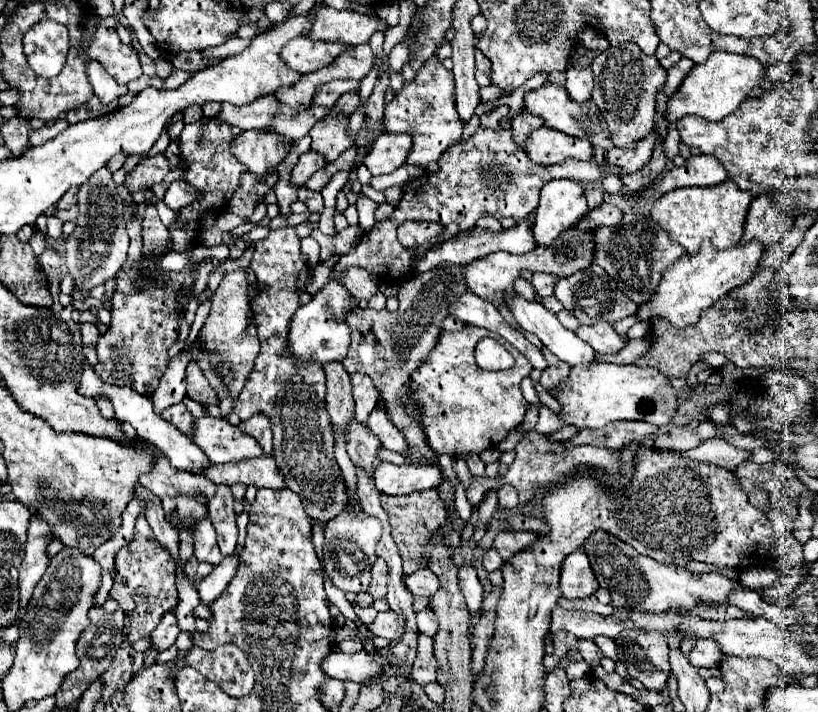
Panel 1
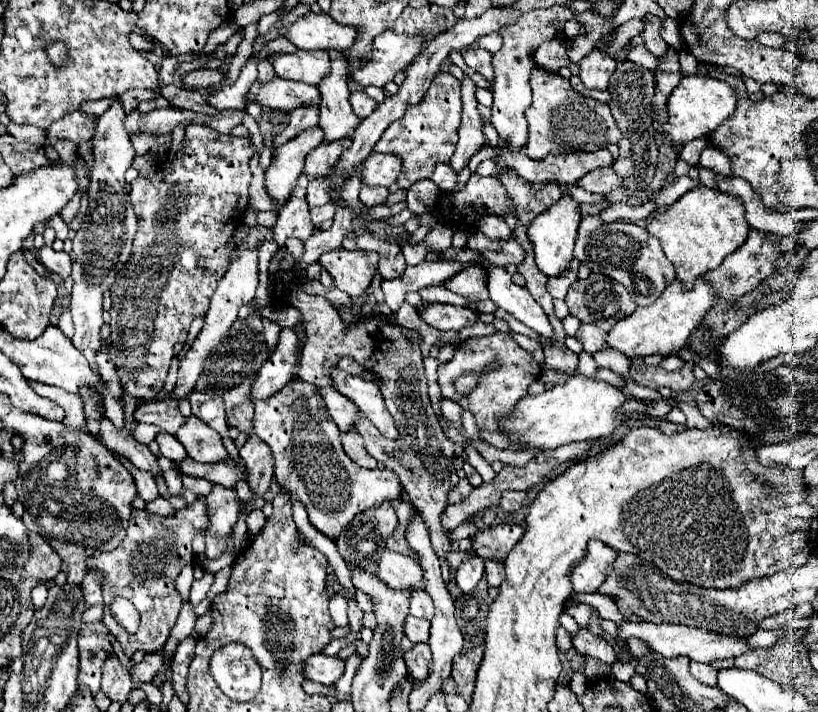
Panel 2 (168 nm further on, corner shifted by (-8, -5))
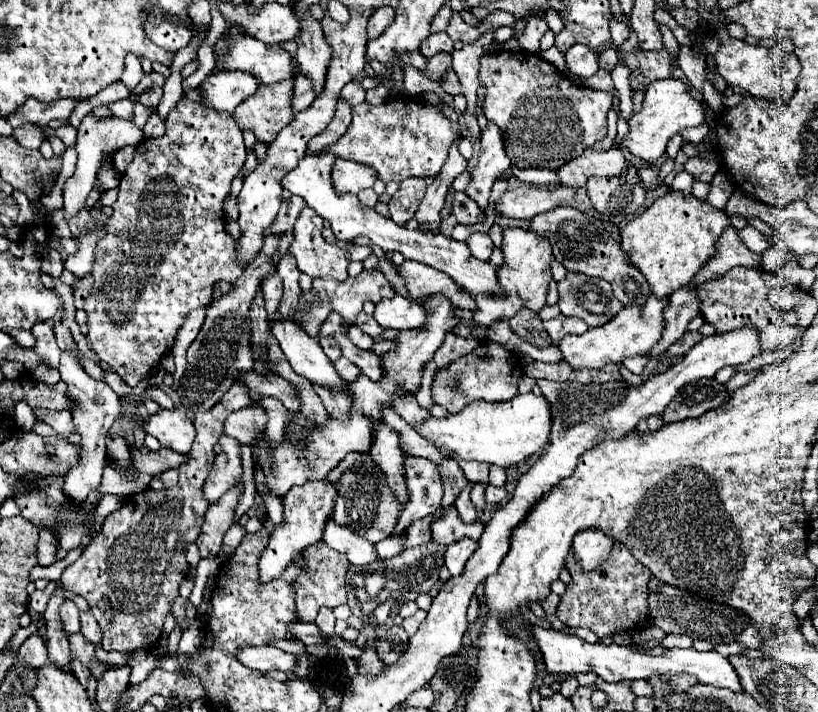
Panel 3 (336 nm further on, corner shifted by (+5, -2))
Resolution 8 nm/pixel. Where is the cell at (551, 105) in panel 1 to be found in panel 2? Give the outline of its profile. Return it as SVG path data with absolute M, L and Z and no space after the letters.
M535 66L531 72L531 88L533 102L525 110L525 118L529 122L529 138L523 148L529 158L543 160L553 152L595 152L599 148L607 148L611 142L621 140L623 134L615 124L611 108L575 92L567 78Z

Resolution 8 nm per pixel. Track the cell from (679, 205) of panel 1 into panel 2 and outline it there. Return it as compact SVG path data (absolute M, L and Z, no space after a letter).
M697 186L695 190L683 194L675 204L659 210L649 218L645 230L659 238L665 256L675 266L677 280L683 288L693 286L693 282L715 270L729 254L733 254L749 234L749 222L745 218L745 206L741 198L733 198L725 192L709 190L705 186Z

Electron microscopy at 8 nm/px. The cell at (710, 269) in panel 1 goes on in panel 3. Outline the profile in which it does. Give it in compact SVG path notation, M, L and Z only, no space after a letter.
M650 295L642 307L624 307L602 327L588 329L584 335L568 335L558 343L564 361L570 363L574 369L582 369L582 367L600 369L608 363L622 363L626 357L650 353L650 349L660 341L660 335L664 331L666 307L668 307L668 299Z

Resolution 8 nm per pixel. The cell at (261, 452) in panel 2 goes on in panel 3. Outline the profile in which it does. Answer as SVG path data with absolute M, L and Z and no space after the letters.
M238 483L232 489L228 489L228 493L218 503L212 503L208 507L206 517L204 517L204 525L202 525L202 533L196 539L196 545L198 545L202 557L218 555L220 545L222 545L222 537L234 521L236 505L240 501L242 491L244 491L244 485Z

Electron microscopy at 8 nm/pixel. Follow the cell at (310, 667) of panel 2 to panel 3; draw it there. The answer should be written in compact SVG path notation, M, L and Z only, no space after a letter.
M268 645L268 647L242 647L242 651L238 651L238 659L242 665L258 669L258 671L280 669L284 673L292 673L298 667L296 655L276 649L272 645Z

